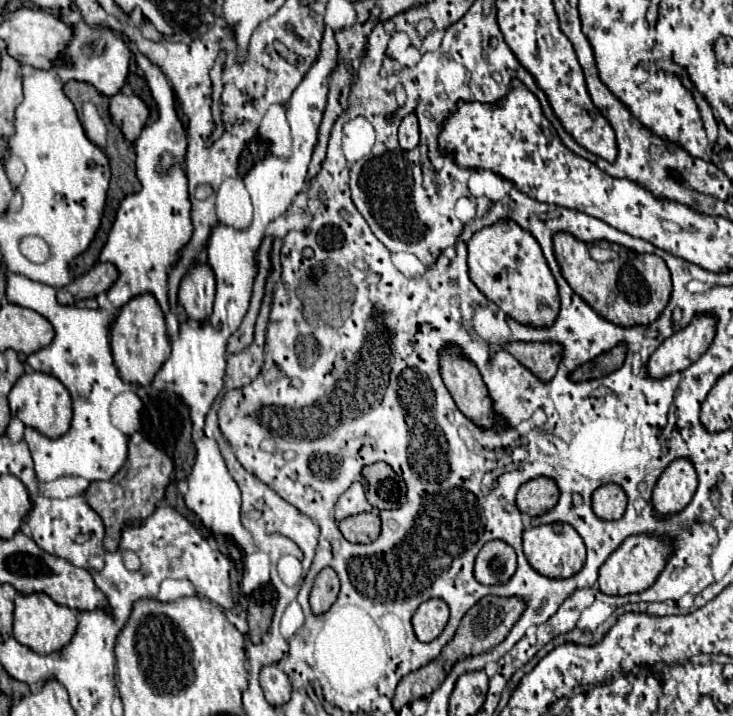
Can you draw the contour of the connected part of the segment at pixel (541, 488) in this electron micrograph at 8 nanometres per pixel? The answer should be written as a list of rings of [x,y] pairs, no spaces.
[[[534,478],[528,480],[516,496],[516,504],[520,512],[526,512],[530,516],[538,516],[550,508],[556,506],[560,498],[560,490],[552,478]]]

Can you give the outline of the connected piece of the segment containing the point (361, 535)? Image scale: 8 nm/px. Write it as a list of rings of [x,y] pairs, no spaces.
[[[362,512],[340,520],[338,528],[346,540],[368,544],[380,534],[380,518],[378,512]]]

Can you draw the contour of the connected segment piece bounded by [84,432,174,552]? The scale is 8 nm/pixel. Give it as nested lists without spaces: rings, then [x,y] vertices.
[[[136,432],[128,438],[128,460],[122,466],[122,470],[106,482],[102,480],[92,482],[84,494],[90,508],[104,522],[104,528],[106,528],[106,536],[102,540],[104,550],[114,552],[118,548],[120,532],[126,522],[142,522],[156,510],[156,502],[164,498],[172,470],[174,470],[174,464],[168,458],[168,454],[156,448],[154,444],[150,444],[142,434]]]

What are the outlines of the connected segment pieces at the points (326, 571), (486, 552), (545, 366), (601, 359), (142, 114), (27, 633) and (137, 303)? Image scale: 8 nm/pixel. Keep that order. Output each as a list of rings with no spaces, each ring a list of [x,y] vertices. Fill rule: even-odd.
[[[322,568],[320,574],[314,578],[312,592],[310,592],[312,612],[314,614],[326,612],[334,604],[334,600],[338,598],[338,592],[340,592],[338,574],[332,568]]]
[[[490,540],[476,556],[474,576],[480,584],[502,584],[516,572],[516,552],[502,540]]]
[[[510,342],[506,348],[544,382],[556,374],[562,358],[562,346],[556,342]]]
[[[620,342],[618,346],[614,346],[612,350],[600,354],[598,358],[578,366],[570,378],[574,382],[580,382],[580,380],[590,380],[590,378],[600,378],[600,376],[606,376],[614,370],[618,370],[622,364],[624,364],[624,358],[626,358],[626,344]]]
[[[114,94],[110,98],[108,112],[112,116],[112,122],[124,132],[126,140],[130,142],[134,142],[140,136],[148,120],[148,108],[136,94]]]
[[[32,592],[32,594],[16,594],[14,598],[14,638],[32,648],[38,654],[50,654],[60,648],[64,648],[78,626],[76,612],[68,606],[56,604],[48,594],[44,592]]]
[[[140,294],[130,298],[118,312],[110,330],[110,348],[114,364],[124,382],[146,386],[160,370],[164,360],[170,356],[170,338],[166,332],[164,314],[152,294]]]

